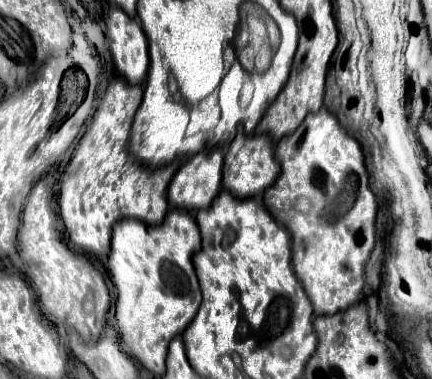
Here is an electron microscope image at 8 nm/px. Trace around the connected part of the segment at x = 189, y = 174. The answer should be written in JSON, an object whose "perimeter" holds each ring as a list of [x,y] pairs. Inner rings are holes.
{"perimeter":[[[198,152],[172,178],[168,202],[176,208],[196,212],[210,206],[222,186],[222,152]]]}

